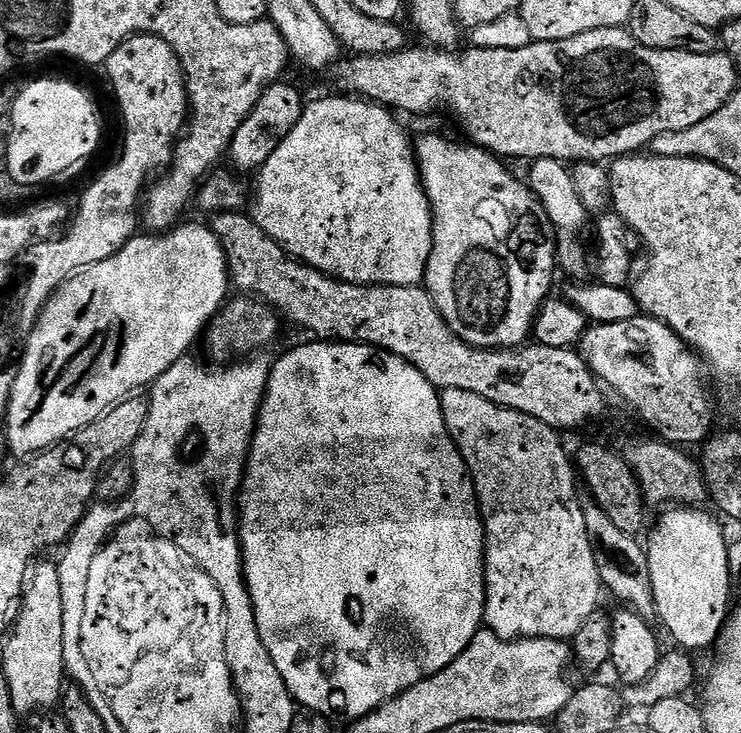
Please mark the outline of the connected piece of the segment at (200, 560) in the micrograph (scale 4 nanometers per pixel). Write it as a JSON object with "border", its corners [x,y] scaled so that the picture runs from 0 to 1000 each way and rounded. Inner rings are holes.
{"border":[[[351,483],[306,499],[286,499],[291,502],[279,508],[273,498],[256,492],[254,488],[242,491],[204,525],[200,574],[181,610],[186,623],[184,648],[194,655],[194,677],[221,677],[221,688],[216,688],[221,698],[216,698],[216,709],[211,709],[209,724],[225,731],[238,753],[248,753],[286,797],[296,797],[302,786],[318,786],[318,775],[329,779],[327,731],[321,724],[321,673],[332,655],[340,596],[345,593],[370,497]]]}

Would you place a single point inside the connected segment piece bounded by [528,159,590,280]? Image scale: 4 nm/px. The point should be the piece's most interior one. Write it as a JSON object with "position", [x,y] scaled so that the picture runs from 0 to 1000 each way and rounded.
{"position":[744,246]}

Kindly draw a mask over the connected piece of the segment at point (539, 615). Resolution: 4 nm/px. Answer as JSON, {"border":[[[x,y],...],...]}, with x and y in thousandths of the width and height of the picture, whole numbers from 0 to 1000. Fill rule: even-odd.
{"border":[[[598,531],[594,535],[594,553],[609,588],[618,592],[622,613],[634,623],[641,643],[644,645],[648,643],[653,648],[653,660],[659,664],[660,688],[656,688],[656,791],[659,798],[653,824],[653,851],[679,873],[742,870],[744,873],[771,874],[779,859],[811,828],[810,808],[816,806],[816,799],[810,791],[810,767],[804,757],[804,745],[799,741],[799,731],[791,718],[791,693],[789,689],[783,689],[783,671],[777,667],[780,644],[775,637],[773,623],[769,617],[767,622],[760,603],[756,602],[757,591],[715,565],[679,557],[645,538],[634,538],[634,532]]]}

